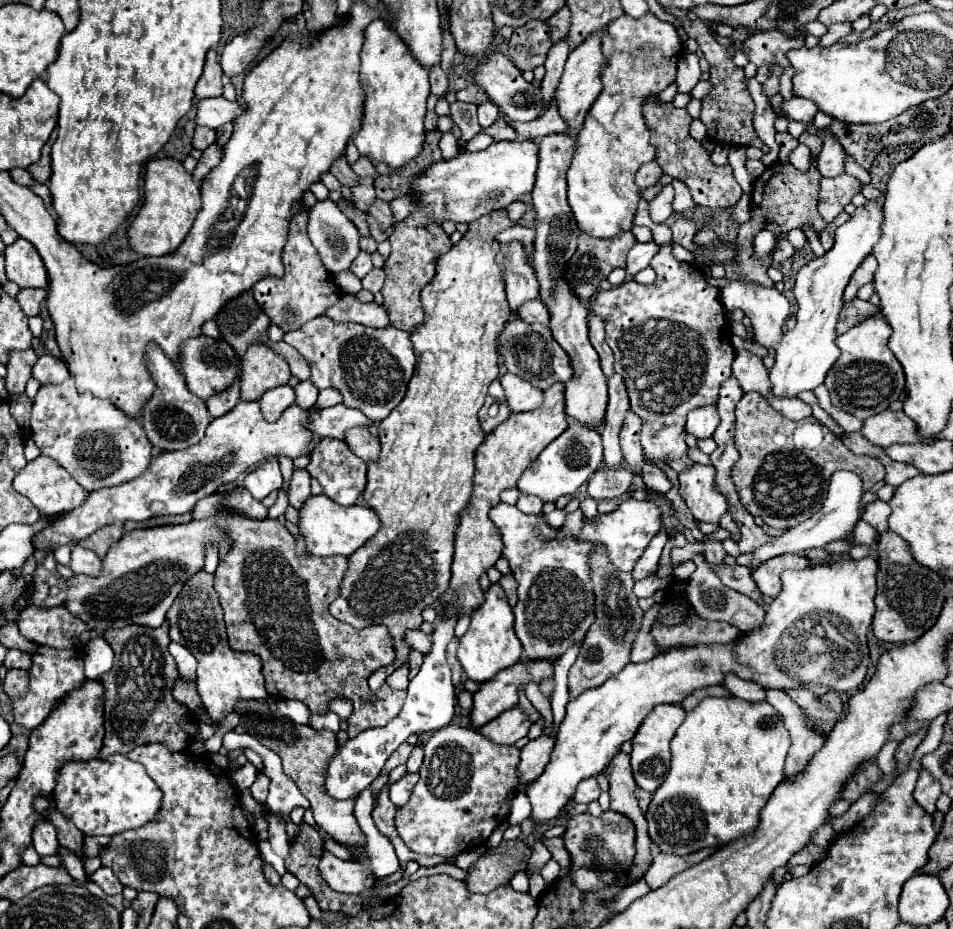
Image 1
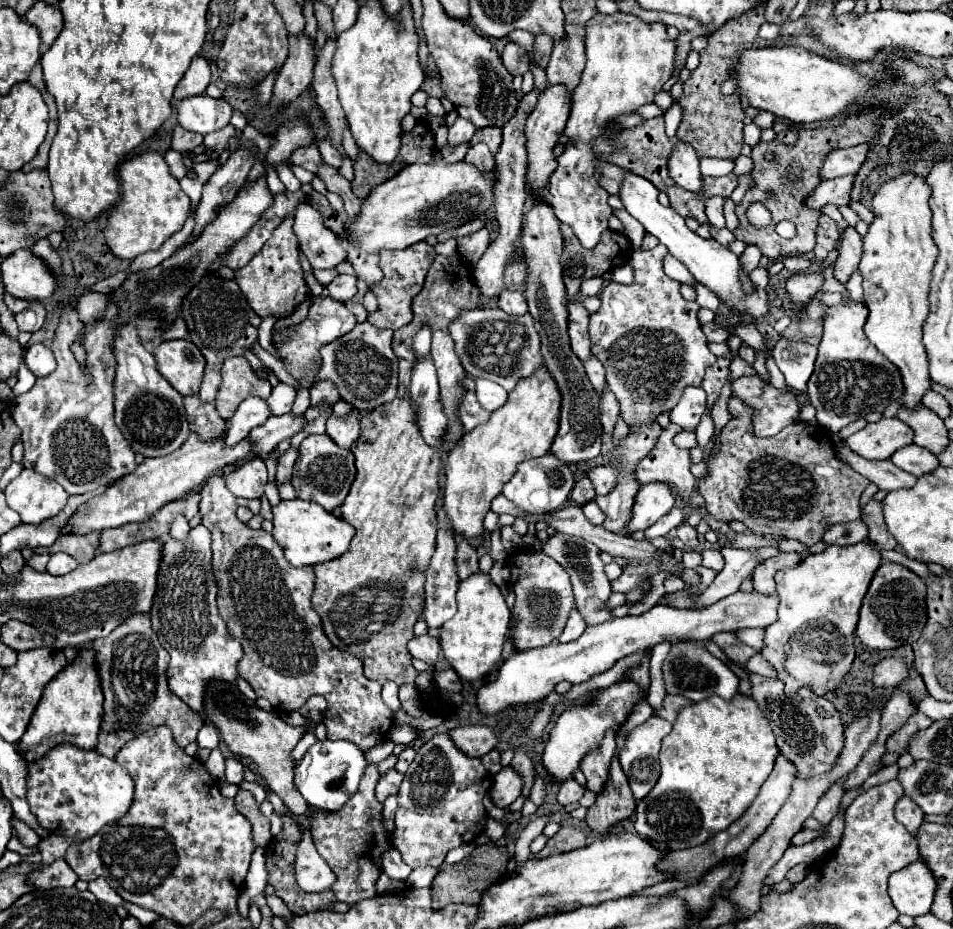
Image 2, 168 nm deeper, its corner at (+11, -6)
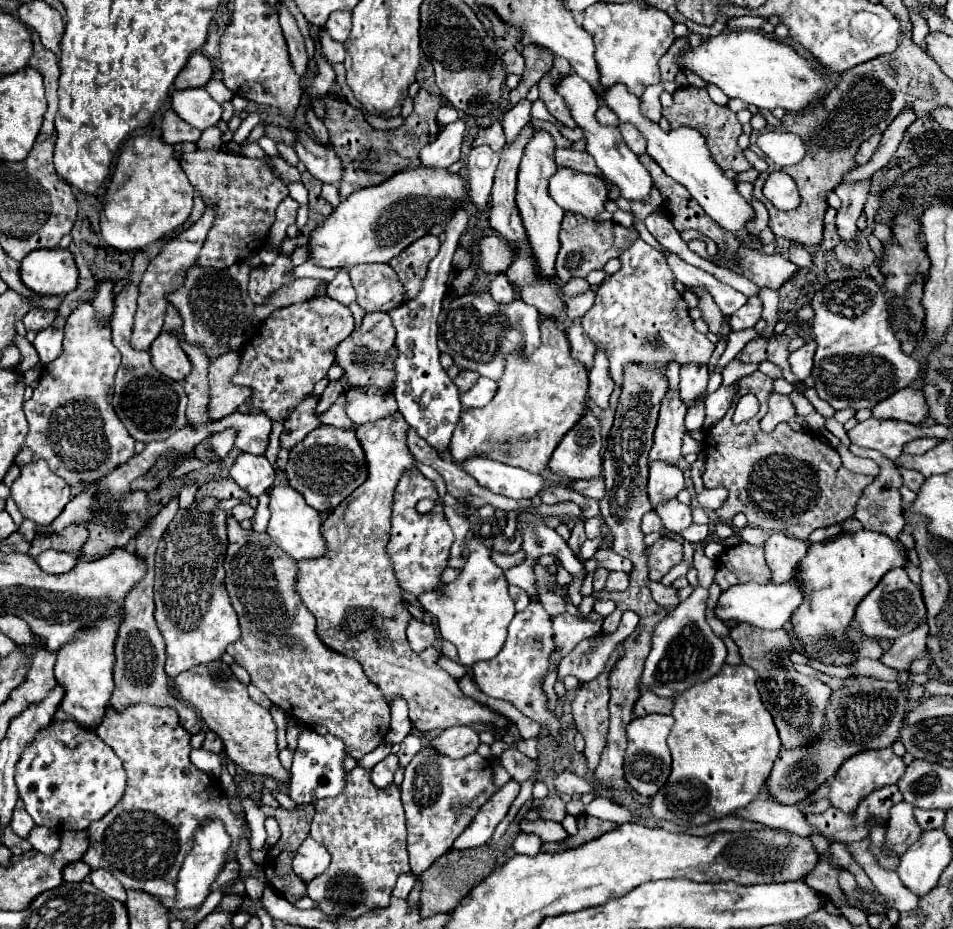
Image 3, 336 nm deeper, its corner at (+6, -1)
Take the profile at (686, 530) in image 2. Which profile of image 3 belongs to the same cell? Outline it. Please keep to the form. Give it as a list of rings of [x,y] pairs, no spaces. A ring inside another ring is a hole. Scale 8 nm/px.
[[[678,498],[672,500],[664,500],[662,504],[658,504],[654,508],[654,512],[660,516],[662,526],[666,530],[672,532],[682,532],[684,528],[688,528],[692,524],[692,514],[690,514],[690,506],[682,504]]]

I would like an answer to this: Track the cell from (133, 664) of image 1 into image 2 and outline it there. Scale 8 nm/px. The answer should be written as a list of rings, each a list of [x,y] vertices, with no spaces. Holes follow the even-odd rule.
[[[133,615],[125,619],[109,637],[95,639],[91,647],[95,651],[95,669],[105,695],[99,743],[95,747],[97,753],[115,759],[127,741],[161,725],[173,731],[173,741],[181,749],[195,741],[197,731],[203,725],[203,717],[195,715],[195,711],[191,711],[177,695],[171,693],[167,683],[169,655],[151,629],[149,615]]]

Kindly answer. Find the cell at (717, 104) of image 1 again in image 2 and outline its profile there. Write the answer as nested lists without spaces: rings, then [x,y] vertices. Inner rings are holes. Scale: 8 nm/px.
[[[769,1],[755,5],[739,17],[729,19],[721,29],[713,31],[708,37],[708,45],[699,52],[699,67],[691,73],[691,77],[683,85],[683,97],[679,103],[683,105],[683,121],[677,129],[677,137],[683,143],[689,143],[699,157],[731,157],[735,159],[743,147],[743,119],[745,113],[741,109],[739,95],[723,95],[721,83],[727,81],[739,61],[739,55],[753,47],[759,27],[765,23],[765,7]]]

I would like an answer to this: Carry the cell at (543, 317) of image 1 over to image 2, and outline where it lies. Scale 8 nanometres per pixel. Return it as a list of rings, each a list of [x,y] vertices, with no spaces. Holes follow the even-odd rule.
[[[503,291],[499,295],[499,307],[509,313],[509,315],[525,315],[527,313],[527,303],[525,303],[525,297],[523,293],[519,291]]]

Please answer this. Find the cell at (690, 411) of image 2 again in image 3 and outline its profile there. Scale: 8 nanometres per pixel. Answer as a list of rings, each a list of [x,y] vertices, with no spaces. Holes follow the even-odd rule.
[[[684,364],[680,368],[680,398],[686,404],[692,404],[708,384],[708,366],[706,364]]]

